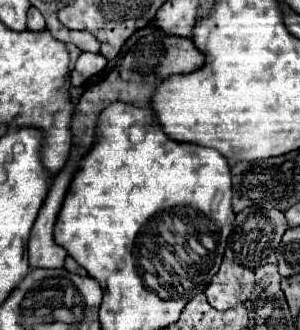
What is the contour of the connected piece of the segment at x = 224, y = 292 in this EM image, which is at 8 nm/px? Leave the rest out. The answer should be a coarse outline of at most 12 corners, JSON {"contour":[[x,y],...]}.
{"contour":[[223,263],[205,295],[225,311],[245,303],[255,275],[243,265]]}

